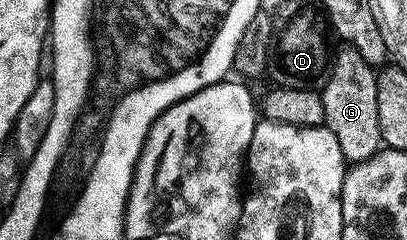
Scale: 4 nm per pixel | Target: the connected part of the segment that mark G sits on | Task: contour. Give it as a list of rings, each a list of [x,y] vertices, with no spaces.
[[[345,49],[336,51],[333,71],[320,96],[325,109],[324,127],[333,133],[335,140],[339,140],[346,163],[352,164],[376,154],[383,143],[377,107],[377,74],[357,49]]]

